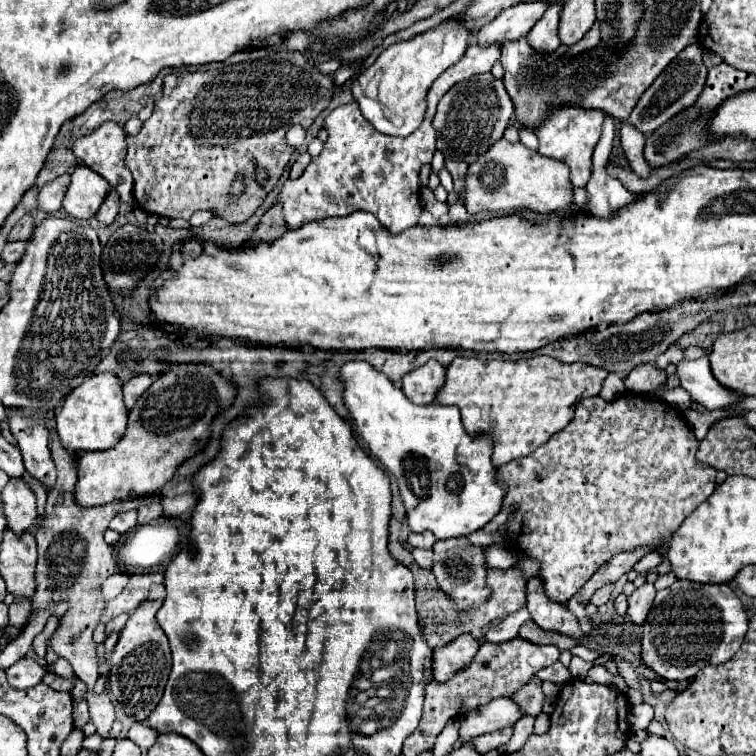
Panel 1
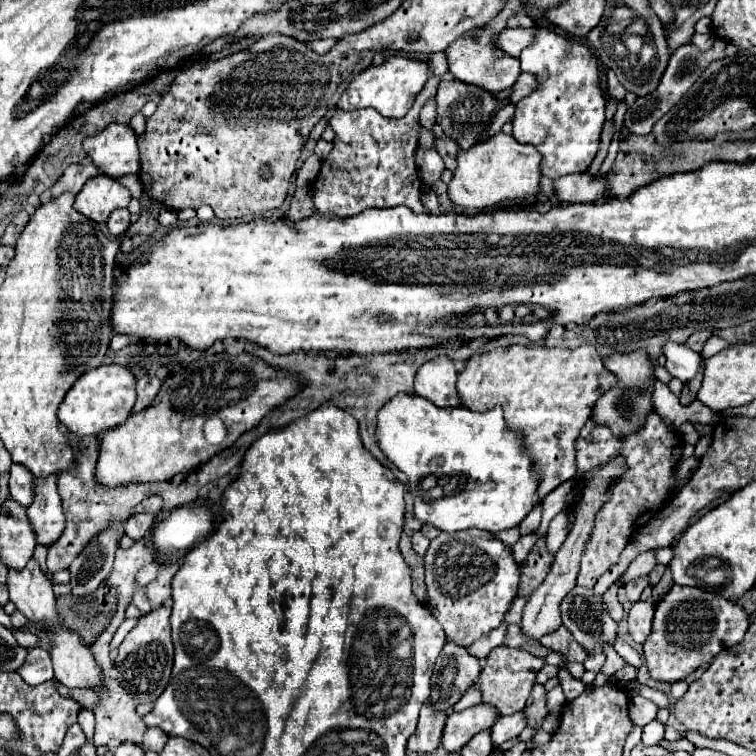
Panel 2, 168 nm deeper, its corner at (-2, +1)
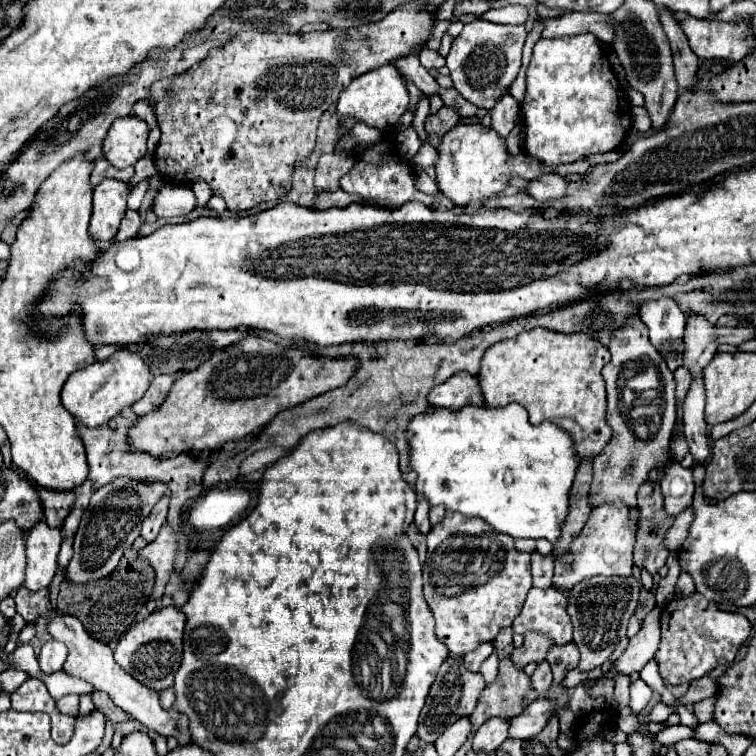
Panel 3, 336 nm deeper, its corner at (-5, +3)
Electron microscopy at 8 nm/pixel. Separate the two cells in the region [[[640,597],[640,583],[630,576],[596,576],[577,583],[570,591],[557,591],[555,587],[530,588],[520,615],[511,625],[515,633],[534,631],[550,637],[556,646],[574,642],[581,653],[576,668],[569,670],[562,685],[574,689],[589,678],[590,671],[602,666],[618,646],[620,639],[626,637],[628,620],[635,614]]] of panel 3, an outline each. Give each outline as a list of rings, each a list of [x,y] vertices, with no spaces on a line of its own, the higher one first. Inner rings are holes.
[[[596,576],[593,579],[587,579],[582,583],[577,583],[574,589],[565,591],[567,598],[567,611],[573,622],[573,642],[578,646],[581,653],[581,660],[576,668],[569,670],[569,673],[563,678],[562,685],[567,689],[574,689],[579,683],[589,678],[590,671],[598,666],[602,666],[618,646],[620,639],[626,637],[628,631],[628,620],[635,614],[640,597],[640,583],[638,579],[630,576]]]
[[[555,587],[530,588],[520,615],[511,625],[515,633],[534,631],[550,637],[556,646],[573,642],[573,622],[567,611],[567,598]]]

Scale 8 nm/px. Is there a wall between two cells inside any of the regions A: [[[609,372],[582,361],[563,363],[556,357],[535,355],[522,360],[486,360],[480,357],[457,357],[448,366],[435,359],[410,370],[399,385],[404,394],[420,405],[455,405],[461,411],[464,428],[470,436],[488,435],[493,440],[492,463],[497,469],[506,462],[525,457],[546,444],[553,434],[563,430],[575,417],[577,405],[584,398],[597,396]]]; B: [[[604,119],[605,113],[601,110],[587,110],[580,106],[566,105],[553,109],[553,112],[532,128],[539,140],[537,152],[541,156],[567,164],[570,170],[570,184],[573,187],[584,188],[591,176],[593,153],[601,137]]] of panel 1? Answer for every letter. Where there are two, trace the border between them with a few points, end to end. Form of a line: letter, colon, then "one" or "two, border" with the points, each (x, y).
A: two, border (446, 366), (444, 383), (436, 393), (436, 402)
B: one

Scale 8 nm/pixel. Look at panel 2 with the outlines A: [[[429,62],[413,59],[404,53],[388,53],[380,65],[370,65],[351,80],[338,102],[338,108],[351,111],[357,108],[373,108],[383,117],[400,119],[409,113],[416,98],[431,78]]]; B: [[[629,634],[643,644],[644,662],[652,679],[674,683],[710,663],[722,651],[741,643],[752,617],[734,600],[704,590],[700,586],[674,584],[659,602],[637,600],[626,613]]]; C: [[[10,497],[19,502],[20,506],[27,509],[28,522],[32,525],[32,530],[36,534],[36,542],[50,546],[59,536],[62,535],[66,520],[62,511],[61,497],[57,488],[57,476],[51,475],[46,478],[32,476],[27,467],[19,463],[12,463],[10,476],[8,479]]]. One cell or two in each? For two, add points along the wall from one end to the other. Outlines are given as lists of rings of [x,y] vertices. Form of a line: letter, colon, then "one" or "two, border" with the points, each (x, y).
A: one
B: two, border (656, 602), (650, 632), (643, 644)
C: two, border (32, 476), (33, 499), (26, 508)

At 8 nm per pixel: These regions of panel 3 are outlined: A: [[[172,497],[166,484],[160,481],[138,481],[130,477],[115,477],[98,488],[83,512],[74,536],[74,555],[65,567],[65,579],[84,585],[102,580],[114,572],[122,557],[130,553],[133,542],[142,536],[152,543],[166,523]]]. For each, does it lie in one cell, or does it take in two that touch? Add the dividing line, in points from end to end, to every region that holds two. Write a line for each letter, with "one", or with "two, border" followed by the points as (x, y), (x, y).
A: two, border (169, 494), (164, 495), (143, 519), (140, 526), (140, 535)

